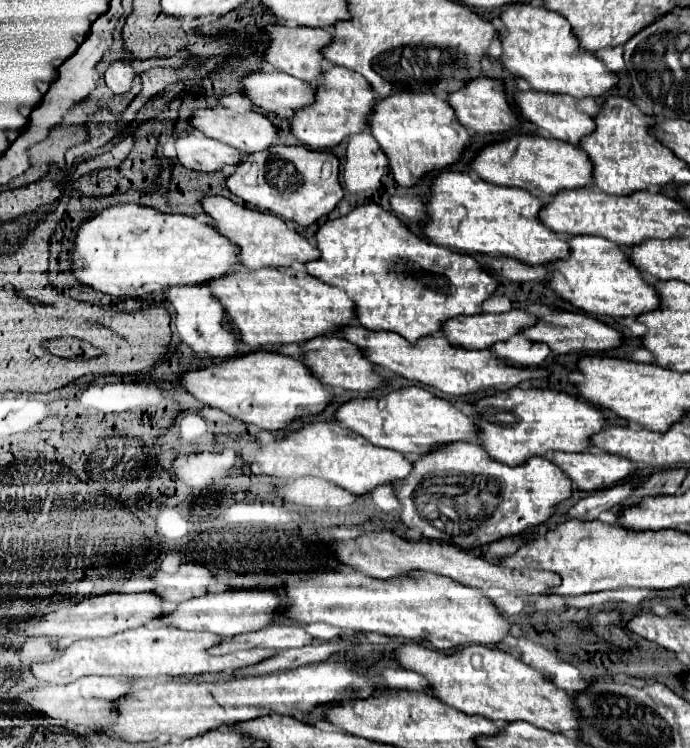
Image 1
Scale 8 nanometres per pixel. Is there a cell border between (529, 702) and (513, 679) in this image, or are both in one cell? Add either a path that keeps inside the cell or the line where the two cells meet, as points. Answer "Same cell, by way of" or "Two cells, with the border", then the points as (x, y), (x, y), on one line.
Same cell, by way of (513, 696)

